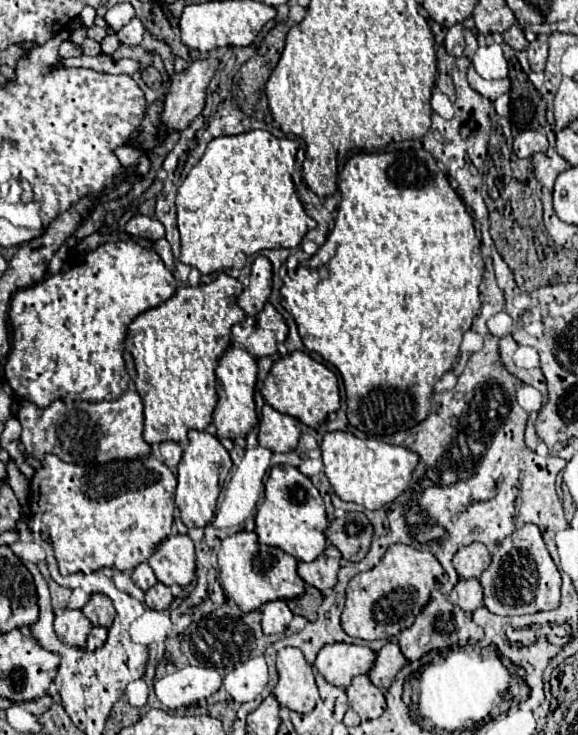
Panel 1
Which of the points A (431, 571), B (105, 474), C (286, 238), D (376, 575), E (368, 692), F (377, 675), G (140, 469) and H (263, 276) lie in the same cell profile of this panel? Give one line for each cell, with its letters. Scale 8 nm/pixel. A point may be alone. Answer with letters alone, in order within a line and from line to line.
A D
B G
C
E
F
H

